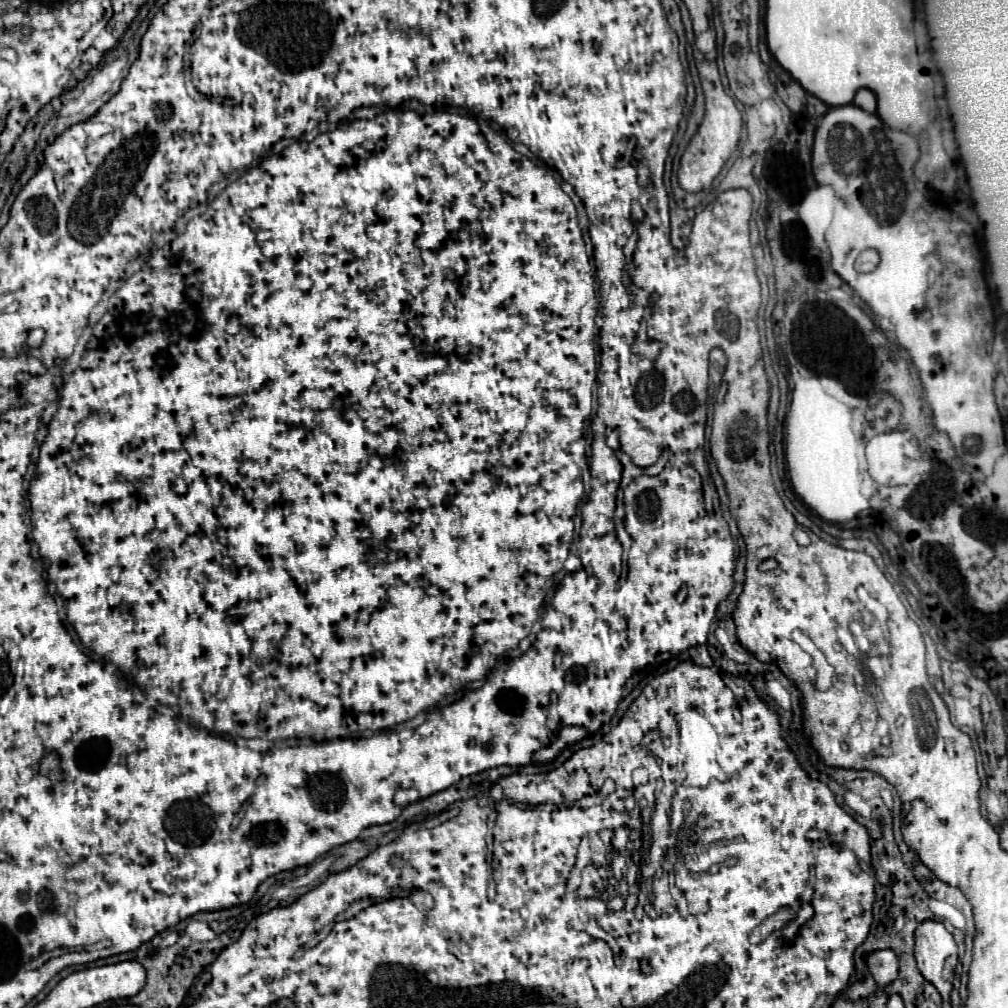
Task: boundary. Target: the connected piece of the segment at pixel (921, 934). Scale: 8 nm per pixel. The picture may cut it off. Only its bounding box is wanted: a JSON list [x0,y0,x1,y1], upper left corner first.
[915,921,957,999]

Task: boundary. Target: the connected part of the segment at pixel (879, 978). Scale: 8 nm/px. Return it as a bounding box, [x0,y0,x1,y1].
[867,949,897,987]

